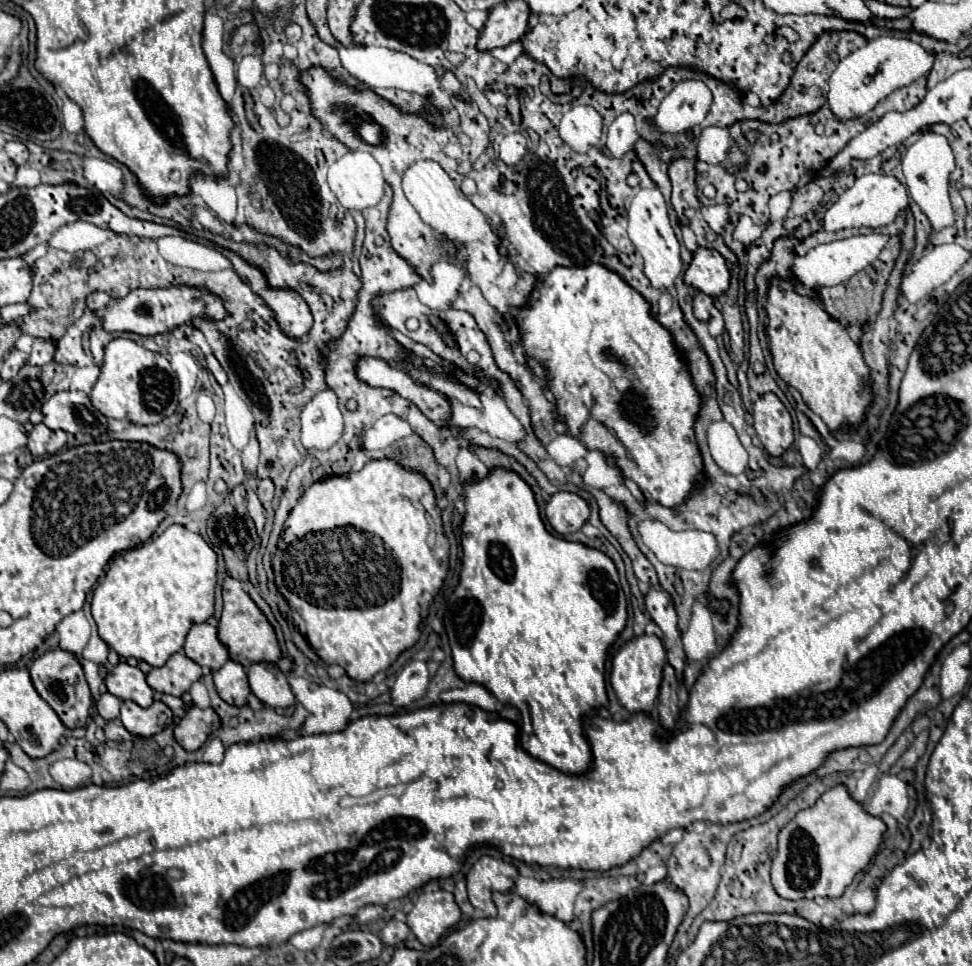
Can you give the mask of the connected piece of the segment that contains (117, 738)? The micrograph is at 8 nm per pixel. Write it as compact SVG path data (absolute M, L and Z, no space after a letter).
M108 720L104 724L104 736L106 736L106 740L112 740L112 742L126 742L132 738L130 732L126 728L122 728L120 720Z

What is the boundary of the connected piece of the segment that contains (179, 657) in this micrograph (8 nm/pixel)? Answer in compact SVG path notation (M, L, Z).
M184 652L172 654L164 666L152 668L146 674L148 684L154 690L172 696L182 696L184 692L190 690L190 684L200 678L202 678L202 668L194 664Z

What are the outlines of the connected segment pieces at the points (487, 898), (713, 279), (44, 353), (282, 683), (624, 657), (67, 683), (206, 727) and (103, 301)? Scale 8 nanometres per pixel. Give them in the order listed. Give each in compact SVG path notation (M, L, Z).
M482 856L466 876L470 904L480 910L482 916L496 916L492 892L509 892L514 888L518 875L517 869L510 862Z
M700 248L694 254L692 264L684 274L684 282L716 298L728 290L730 270L720 252L710 248Z
M34 340L32 344L32 352L30 352L30 358L26 364L36 364L36 366L44 366L48 362L52 362L52 356L54 356L54 348L56 344L50 344L46 340Z
M266 662L252 664L248 668L248 682L250 682L252 694L258 700L262 700L266 706L288 708L288 706L296 704L290 684L276 664L274 666L270 666Z
M638 636L634 640L630 640L628 644L624 644L618 654L612 660L612 672L610 672L610 684L620 700L620 704L630 712L644 712L650 714L658 692L660 692L660 682L662 682L662 670L666 664L666 650L660 642L658 636Z
M60 648L48 650L40 658L34 660L34 664L30 668L30 676L32 676L36 692L52 706L52 710L58 714L58 718L62 720L62 724L66 728L74 730L74 728L86 726L88 716L90 716L92 696L90 696L90 688L88 688L88 682L84 678L82 666L74 654L60 650Z
M192 706L186 716L182 716L178 720L178 724L174 726L174 738L180 746L184 746L184 750L198 750L210 732L214 732L218 728L218 716L214 716L212 708L198 708Z
M94 292L86 298L86 306L92 310L92 312L100 312L106 304L110 302L110 296L106 296L104 292Z

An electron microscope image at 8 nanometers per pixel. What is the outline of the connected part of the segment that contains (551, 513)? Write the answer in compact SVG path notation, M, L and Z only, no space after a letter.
M556 492L546 508L546 520L558 534L570 534L584 526L590 516L588 502L572 492Z

